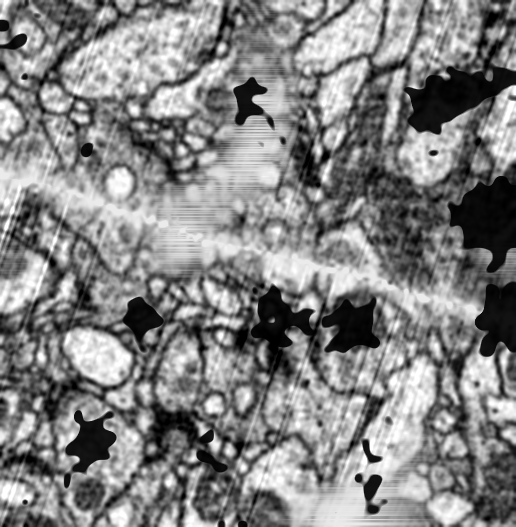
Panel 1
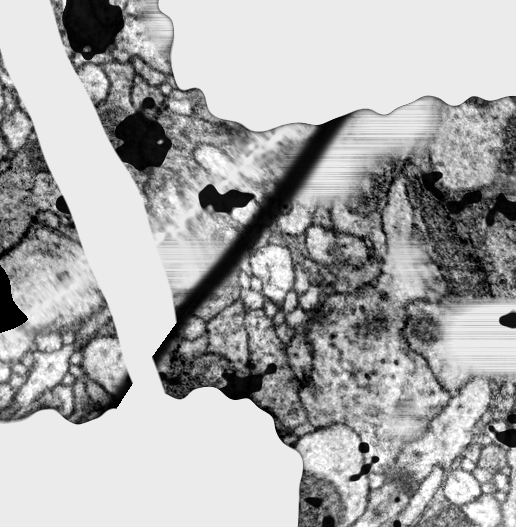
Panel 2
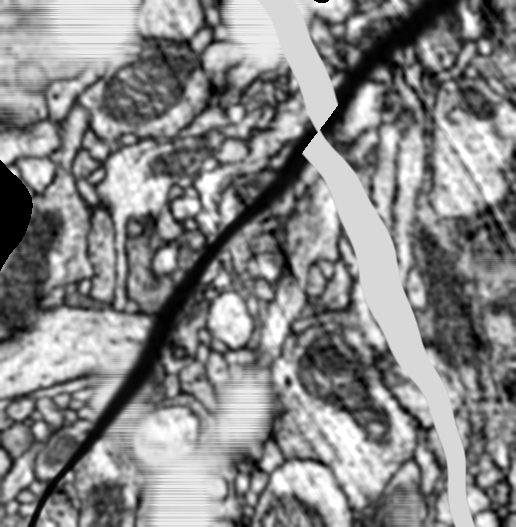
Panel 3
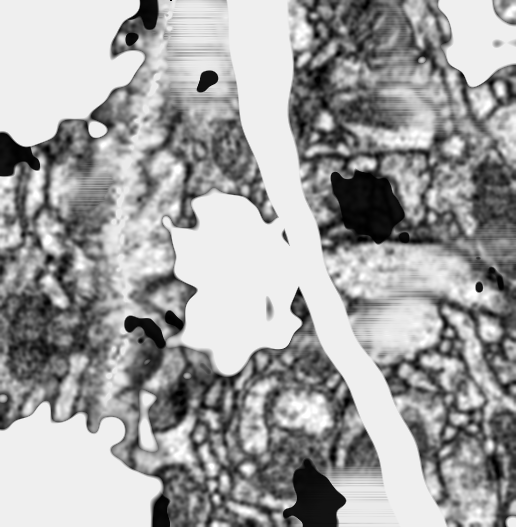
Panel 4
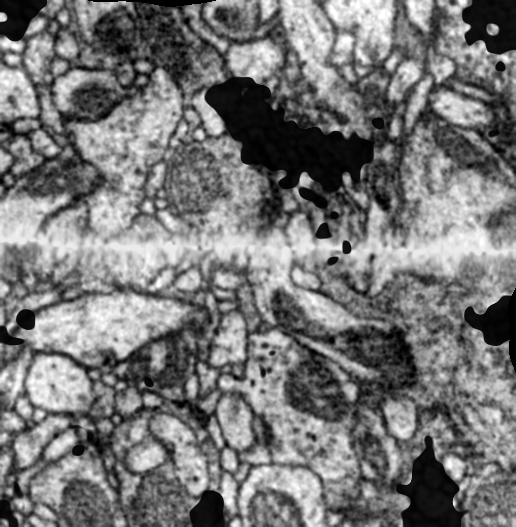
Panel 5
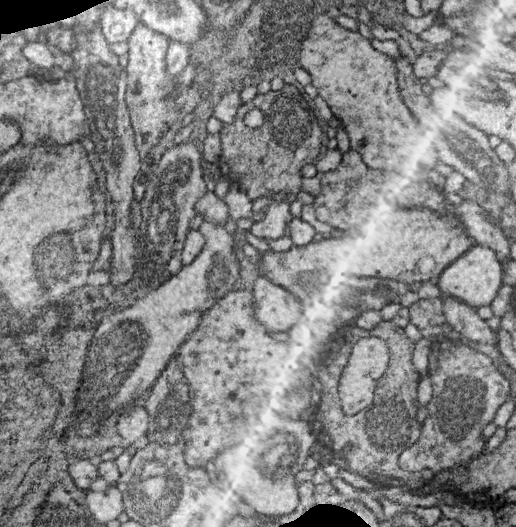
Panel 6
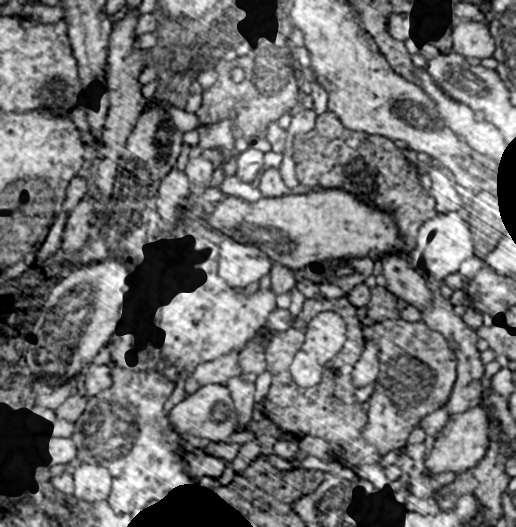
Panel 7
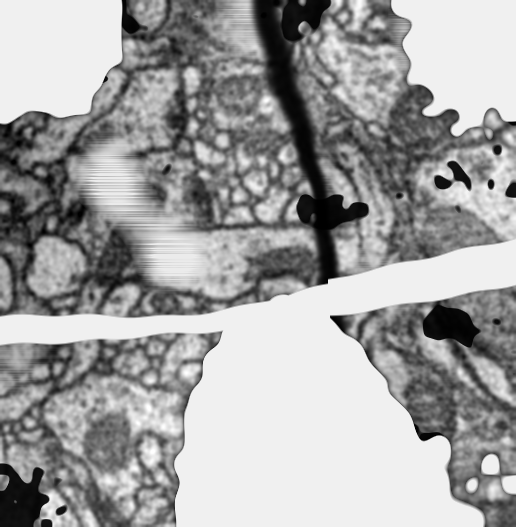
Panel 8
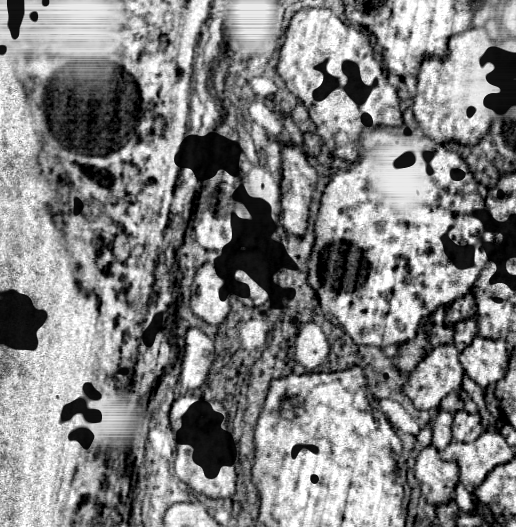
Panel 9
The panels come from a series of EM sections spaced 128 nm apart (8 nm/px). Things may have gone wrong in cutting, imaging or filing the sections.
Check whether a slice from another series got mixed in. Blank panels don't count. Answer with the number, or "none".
9

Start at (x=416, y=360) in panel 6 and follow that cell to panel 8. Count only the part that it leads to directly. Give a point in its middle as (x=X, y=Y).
(x=148, y=449)

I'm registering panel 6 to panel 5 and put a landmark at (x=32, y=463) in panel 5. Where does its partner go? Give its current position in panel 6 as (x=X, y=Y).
(x=504, y=361)

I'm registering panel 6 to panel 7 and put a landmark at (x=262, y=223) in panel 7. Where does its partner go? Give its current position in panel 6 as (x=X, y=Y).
(x=291, y=268)

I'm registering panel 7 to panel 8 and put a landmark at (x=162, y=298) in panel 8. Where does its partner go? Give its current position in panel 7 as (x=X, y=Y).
(x=354, y=262)

